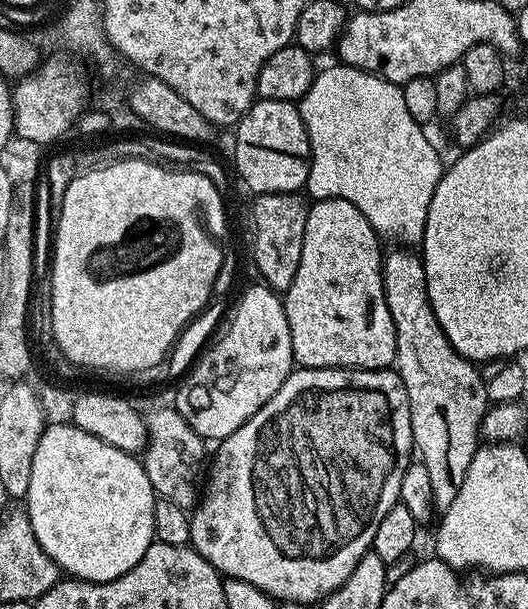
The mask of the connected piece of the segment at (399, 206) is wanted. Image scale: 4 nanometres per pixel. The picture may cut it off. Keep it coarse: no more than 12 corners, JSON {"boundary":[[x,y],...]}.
{"boundary":[[321,68],[309,198],[416,247],[445,166],[401,86]]}

